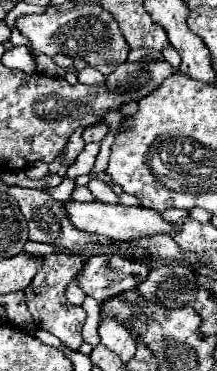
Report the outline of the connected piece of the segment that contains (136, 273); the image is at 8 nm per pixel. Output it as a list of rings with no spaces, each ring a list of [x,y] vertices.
[[[104,254],[92,256],[84,262],[82,274],[78,276],[78,286],[86,296],[106,302],[126,290],[132,290],[144,276],[148,276],[148,266],[132,262],[124,256]]]

